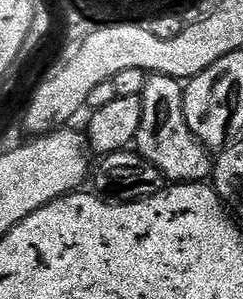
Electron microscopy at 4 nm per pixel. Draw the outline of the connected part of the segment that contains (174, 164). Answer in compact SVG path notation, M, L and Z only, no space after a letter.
M148 74L141 100L141 128L137 128L133 146L153 168L160 170L168 183L202 182L206 183L213 174L213 158L206 146L193 136L185 120L183 107L184 83L173 76Z

